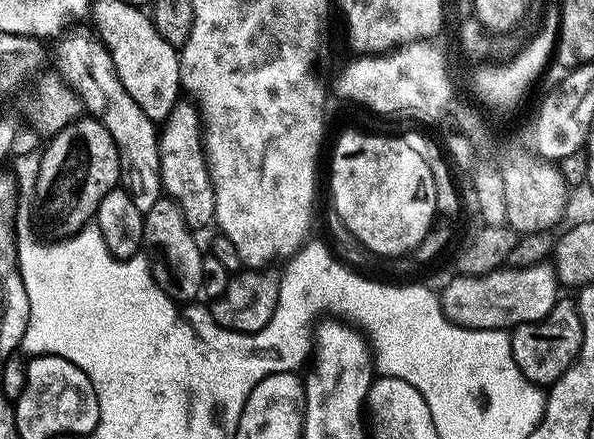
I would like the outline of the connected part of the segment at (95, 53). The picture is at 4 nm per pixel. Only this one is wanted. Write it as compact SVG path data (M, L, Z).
M67 32L61 38L63 41L54 49L57 76L70 86L71 91L82 102L83 110L101 123L108 131L108 135L112 135L120 155L121 188L126 190L126 194L139 211L146 214L149 208L163 196L158 159L159 130L155 122L150 121L148 115L140 111L140 107L136 107L128 91L124 91L116 75L116 67L97 36L89 32L88 34L69 33Z

